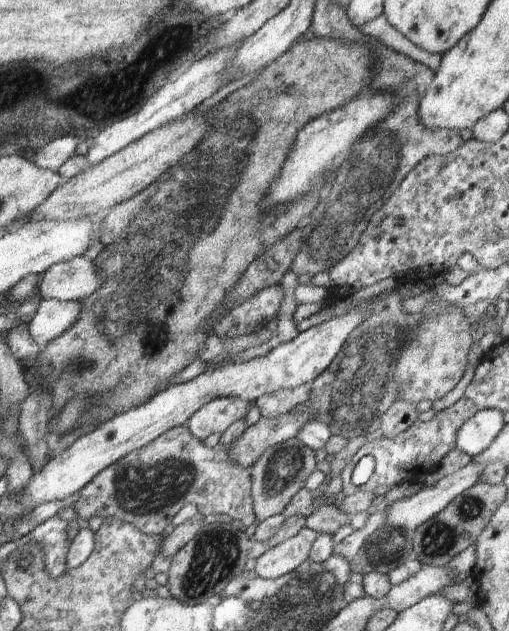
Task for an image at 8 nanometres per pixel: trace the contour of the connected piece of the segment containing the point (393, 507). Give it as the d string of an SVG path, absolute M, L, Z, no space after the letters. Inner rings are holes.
M471 462L456 473L445 476L436 485L429 486L423 482L424 487L416 495L388 504L387 517L383 525L400 527L404 531L416 530L429 518L441 513L458 495L464 494L464 491L479 483L482 473L483 466L477 462Z

